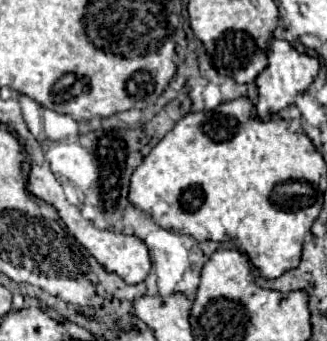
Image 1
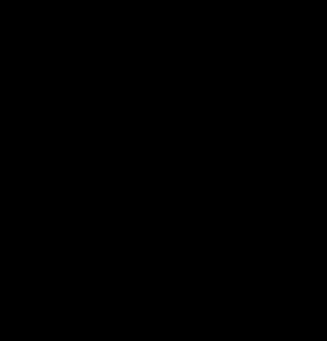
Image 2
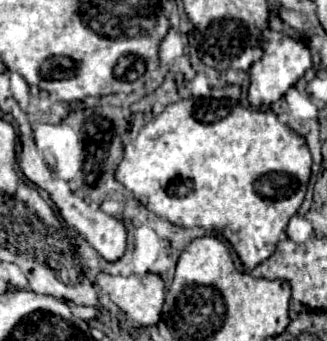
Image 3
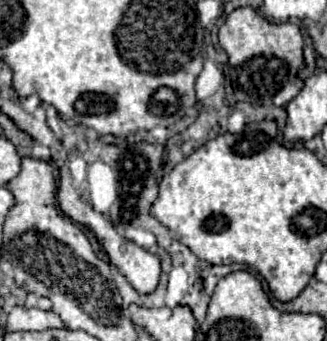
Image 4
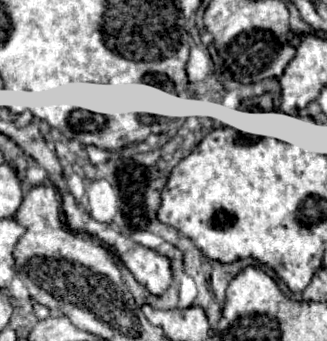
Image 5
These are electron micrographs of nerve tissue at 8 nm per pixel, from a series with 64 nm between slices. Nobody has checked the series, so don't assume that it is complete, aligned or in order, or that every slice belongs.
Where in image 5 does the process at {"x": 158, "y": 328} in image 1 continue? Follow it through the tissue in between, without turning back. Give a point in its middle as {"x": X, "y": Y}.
{"x": 192, "y": 327}

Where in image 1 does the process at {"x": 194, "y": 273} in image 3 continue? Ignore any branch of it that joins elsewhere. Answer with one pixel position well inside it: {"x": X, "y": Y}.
{"x": 236, "y": 325}

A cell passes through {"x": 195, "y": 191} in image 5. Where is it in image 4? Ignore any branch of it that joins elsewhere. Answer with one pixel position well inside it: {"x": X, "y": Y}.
{"x": 241, "y": 199}

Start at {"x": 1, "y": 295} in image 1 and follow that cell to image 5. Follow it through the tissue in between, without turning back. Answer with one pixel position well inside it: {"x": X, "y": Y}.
{"x": 54, "y": 331}

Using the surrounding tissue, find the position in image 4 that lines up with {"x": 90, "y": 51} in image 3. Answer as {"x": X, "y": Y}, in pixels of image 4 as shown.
{"x": 123, "y": 88}

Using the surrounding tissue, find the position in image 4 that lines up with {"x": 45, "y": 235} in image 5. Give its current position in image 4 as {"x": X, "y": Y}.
{"x": 44, "y": 211}

